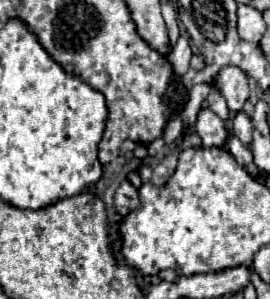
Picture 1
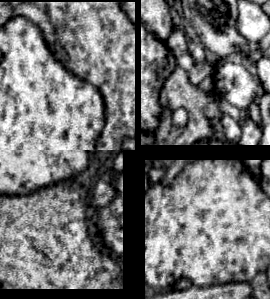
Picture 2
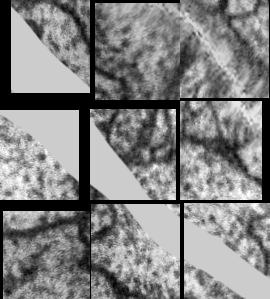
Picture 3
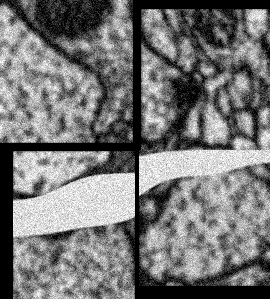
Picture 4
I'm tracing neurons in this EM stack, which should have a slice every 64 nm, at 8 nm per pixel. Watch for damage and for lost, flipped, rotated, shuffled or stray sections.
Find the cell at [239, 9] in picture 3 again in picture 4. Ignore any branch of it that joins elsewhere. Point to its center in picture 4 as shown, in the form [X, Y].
[257, 16]

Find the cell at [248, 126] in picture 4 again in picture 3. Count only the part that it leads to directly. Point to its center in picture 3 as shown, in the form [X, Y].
[253, 157]

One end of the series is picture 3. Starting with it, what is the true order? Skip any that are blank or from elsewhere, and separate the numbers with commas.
3, 2, 1, 4

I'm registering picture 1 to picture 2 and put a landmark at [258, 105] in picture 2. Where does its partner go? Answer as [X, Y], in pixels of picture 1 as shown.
[253, 110]

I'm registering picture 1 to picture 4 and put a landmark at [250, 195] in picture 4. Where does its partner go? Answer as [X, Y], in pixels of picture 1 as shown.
[243, 190]

